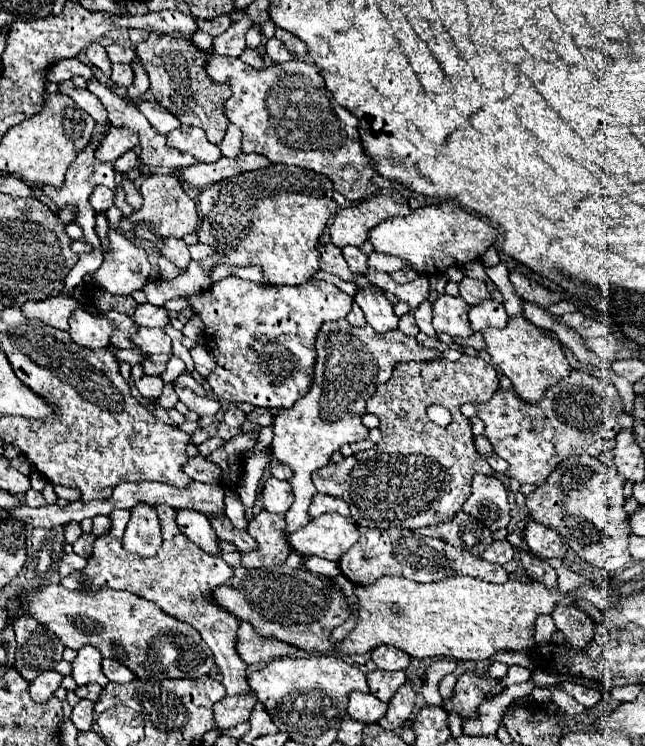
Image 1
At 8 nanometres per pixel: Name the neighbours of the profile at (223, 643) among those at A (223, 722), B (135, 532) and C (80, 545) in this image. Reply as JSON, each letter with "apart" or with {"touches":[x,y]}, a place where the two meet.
{"A":{"touches":[238,694]},"B":{"touches":[137,553]},"C":{"touches":[92,549]}}

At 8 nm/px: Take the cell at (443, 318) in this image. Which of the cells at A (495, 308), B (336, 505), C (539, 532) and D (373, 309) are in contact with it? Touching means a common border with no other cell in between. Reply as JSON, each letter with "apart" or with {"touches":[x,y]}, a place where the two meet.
{"A":{"touches":[469,321]},"B":"apart","C":"apart","D":"apart"}

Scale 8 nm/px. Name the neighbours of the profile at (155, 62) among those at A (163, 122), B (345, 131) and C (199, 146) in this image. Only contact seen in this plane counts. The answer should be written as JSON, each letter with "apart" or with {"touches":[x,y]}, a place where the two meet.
{"A":{"touches":[168,111]},"B":{"touches":[217,82]},"C":{"touches":[204,133]}}

